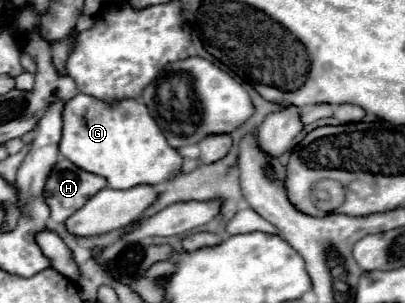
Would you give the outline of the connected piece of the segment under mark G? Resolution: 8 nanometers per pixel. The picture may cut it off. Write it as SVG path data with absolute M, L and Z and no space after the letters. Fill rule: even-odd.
M78 93L64 105L62 119L60 153L70 161L98 159L98 175L106 177L108 185L114 189L130 189L142 183L158 185L182 167L180 153L166 143L166 137L146 111L146 105L138 99L110 105ZM102 159L106 159L106 163L102 163Z

